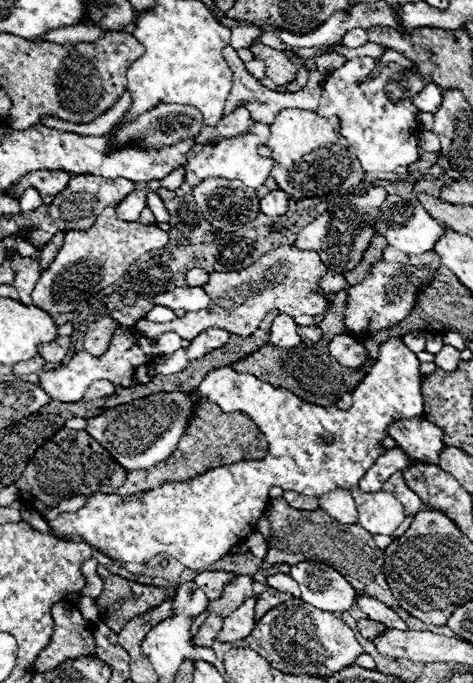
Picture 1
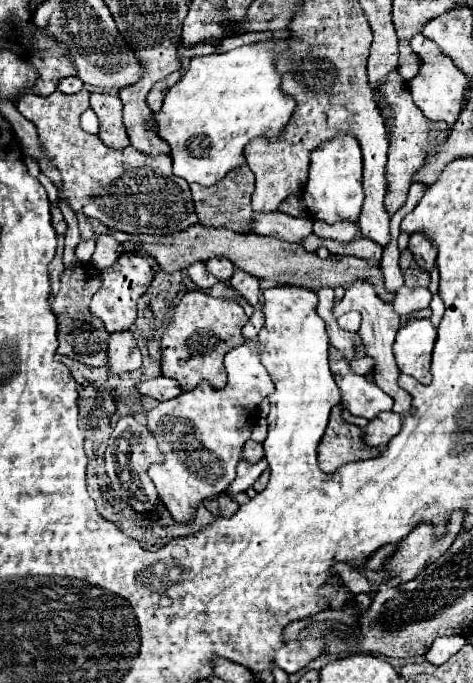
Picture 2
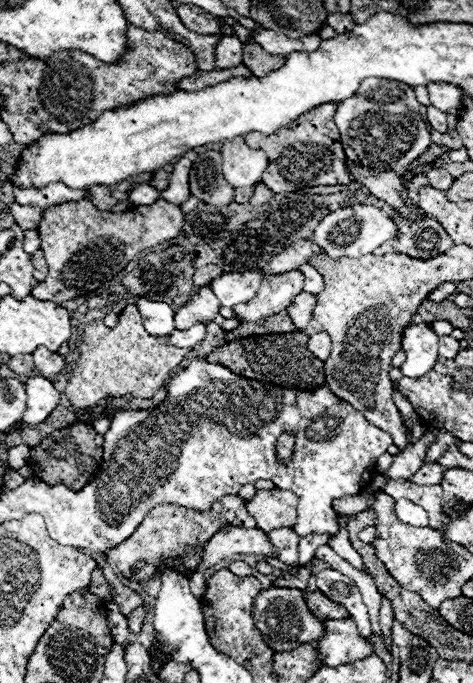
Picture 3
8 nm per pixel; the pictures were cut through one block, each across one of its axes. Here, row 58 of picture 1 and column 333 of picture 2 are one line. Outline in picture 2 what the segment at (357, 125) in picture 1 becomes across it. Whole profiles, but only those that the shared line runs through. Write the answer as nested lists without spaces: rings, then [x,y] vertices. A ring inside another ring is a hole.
[[[336,350],[330,354],[330,368],[336,376],[338,388],[342,390],[340,406],[346,408],[352,416],[372,420],[380,412],[392,410],[392,398],[366,376],[354,374],[350,370],[350,362],[344,358],[342,352]]]

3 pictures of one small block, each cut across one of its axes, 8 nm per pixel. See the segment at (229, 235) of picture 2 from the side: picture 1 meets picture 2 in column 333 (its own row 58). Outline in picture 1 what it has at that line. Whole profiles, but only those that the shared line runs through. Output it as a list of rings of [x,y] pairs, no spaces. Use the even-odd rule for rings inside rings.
[[[254,44],[250,50],[252,50],[254,58],[258,58],[258,60],[262,60],[262,62],[266,64],[266,76],[268,76],[274,84],[284,86],[284,84],[288,84],[288,82],[294,80],[296,68],[294,68],[294,64],[286,58],[284,52],[274,50],[274,48],[270,48],[270,46],[264,46],[264,44]]]

